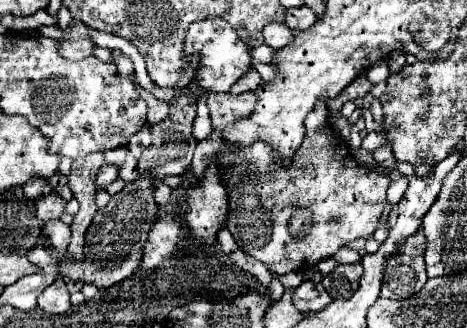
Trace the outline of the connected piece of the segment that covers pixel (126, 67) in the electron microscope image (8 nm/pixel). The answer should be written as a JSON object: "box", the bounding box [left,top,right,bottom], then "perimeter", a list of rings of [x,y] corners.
{"box":[112,50,136,80],"perimeter":[[[114,50],[112,52],[112,58],[114,58],[114,64],[118,66],[118,74],[122,78],[130,78],[130,80],[136,80],[136,74],[134,74],[134,64],[128,56],[122,54],[122,50]]]}

